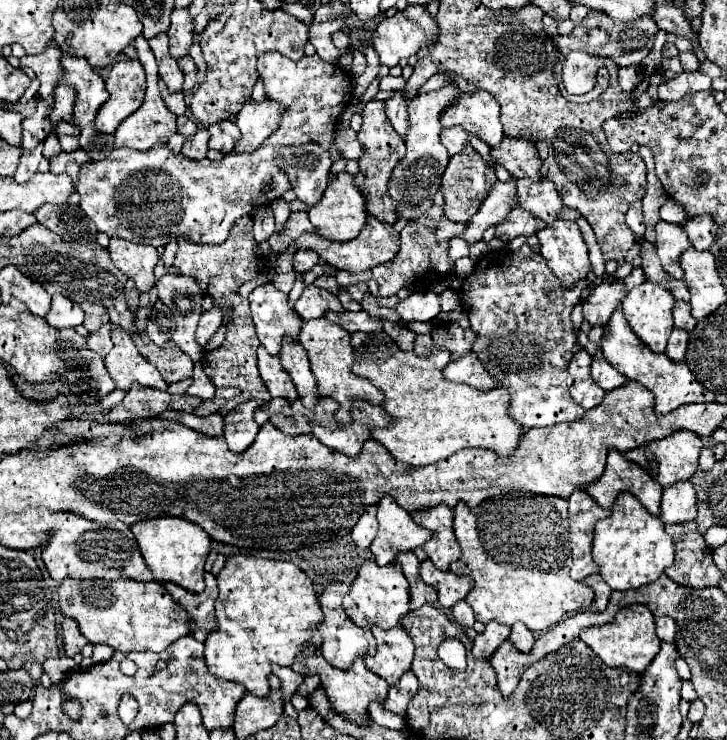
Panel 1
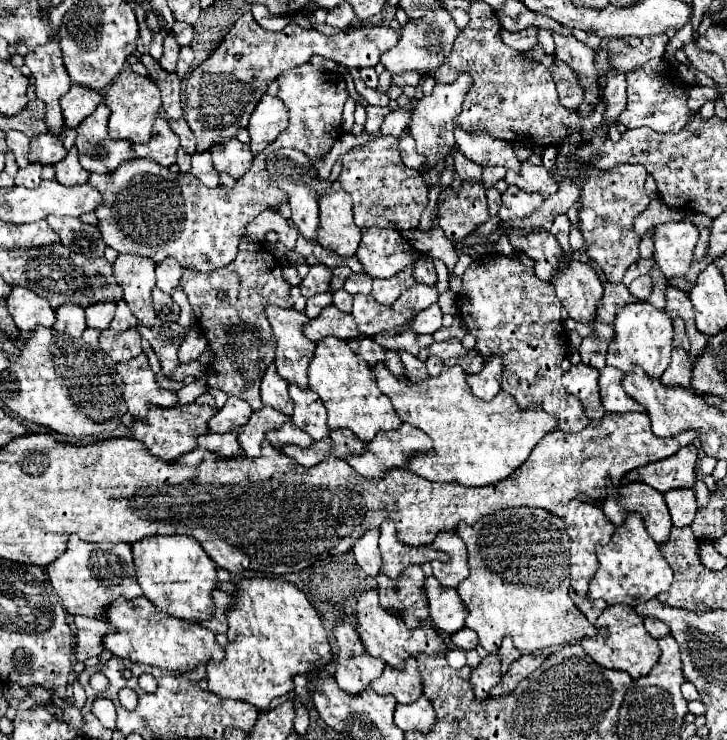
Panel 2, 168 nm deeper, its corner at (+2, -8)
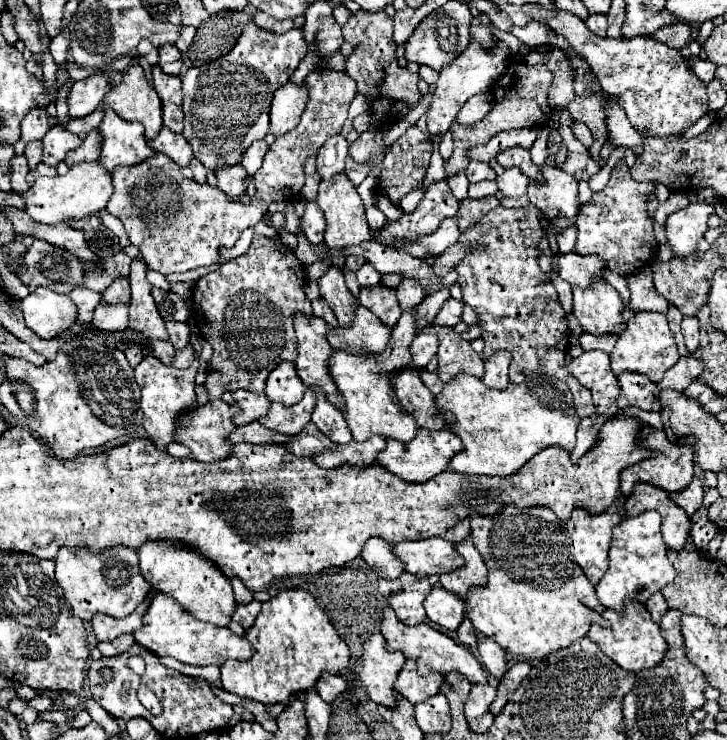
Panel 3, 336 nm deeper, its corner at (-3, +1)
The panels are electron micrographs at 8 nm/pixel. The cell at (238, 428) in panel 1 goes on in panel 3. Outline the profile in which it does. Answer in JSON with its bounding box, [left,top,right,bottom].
[259,392,315,436]

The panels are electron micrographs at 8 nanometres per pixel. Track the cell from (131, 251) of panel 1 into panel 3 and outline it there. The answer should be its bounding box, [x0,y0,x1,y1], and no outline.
[129,258,169,340]

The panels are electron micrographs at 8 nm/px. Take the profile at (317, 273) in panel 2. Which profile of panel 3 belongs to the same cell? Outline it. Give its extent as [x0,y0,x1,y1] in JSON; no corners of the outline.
[317,266,359,324]

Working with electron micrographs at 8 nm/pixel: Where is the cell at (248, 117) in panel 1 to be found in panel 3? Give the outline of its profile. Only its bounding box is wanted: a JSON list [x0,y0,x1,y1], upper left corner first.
[271,84,307,136]

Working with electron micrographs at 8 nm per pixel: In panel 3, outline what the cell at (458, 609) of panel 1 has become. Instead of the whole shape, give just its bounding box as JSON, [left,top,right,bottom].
[457,618,477,650]

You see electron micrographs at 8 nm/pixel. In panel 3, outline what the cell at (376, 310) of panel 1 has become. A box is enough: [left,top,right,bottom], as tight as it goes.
[409,324,437,368]

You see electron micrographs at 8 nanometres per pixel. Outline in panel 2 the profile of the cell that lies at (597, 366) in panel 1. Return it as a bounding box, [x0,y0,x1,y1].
[600,367,646,413]

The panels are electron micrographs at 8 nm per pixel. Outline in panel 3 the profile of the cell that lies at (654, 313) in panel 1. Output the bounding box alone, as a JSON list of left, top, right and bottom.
[611,312,681,382]

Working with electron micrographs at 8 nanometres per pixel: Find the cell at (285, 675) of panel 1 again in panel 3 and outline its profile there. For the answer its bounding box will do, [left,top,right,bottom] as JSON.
[315,674,347,702]

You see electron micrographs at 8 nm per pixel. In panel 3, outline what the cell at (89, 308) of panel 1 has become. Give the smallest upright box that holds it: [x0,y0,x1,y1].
[103,278,129,304]

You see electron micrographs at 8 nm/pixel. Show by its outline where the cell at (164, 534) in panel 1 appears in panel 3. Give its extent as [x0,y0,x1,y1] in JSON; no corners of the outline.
[139,542,235,626]

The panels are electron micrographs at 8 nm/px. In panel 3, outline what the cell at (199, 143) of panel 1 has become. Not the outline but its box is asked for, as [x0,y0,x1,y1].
[215,164,247,196]

